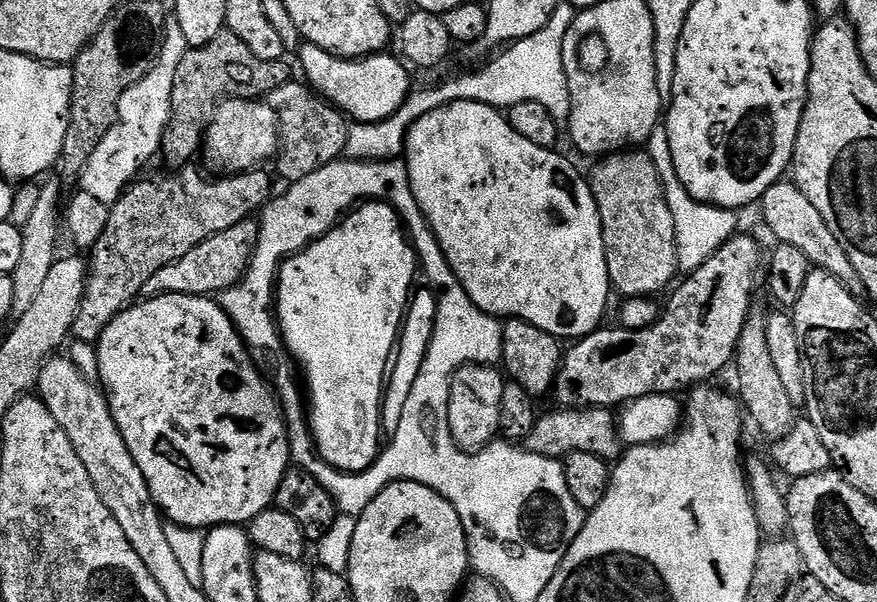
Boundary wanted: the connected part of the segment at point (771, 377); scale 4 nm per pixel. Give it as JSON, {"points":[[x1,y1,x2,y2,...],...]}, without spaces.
{"points":[[753,314,749,316,746,326,742,326,742,338,738,338,734,357,734,369,736,368,736,380,740,383,738,398,746,409,747,419,749,416,769,436,769,441,775,442,782,440,796,423,798,408,791,404,781,377,774,368,767,342,767,320,767,315]]}

